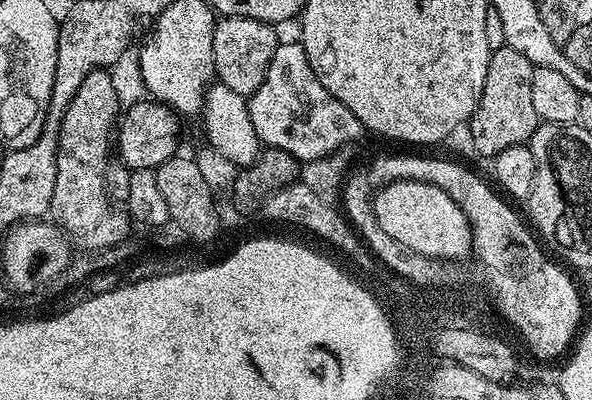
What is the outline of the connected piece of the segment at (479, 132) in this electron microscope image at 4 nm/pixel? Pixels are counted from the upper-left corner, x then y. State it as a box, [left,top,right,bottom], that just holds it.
[468,44,539,159]

